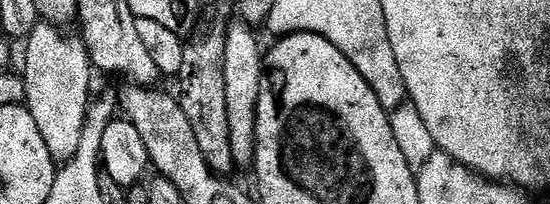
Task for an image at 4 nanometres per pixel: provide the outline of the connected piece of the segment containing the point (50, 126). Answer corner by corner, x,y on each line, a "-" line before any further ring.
38,23
24,42
24,106
31,119
35,119
35,127
39,127
39,135
43,135
43,143
47,143
47,151
57,163
70,161
79,149
79,139
83,139
83,127
91,104
89,50
80,36
68,37
65,33
68,32
56,25

